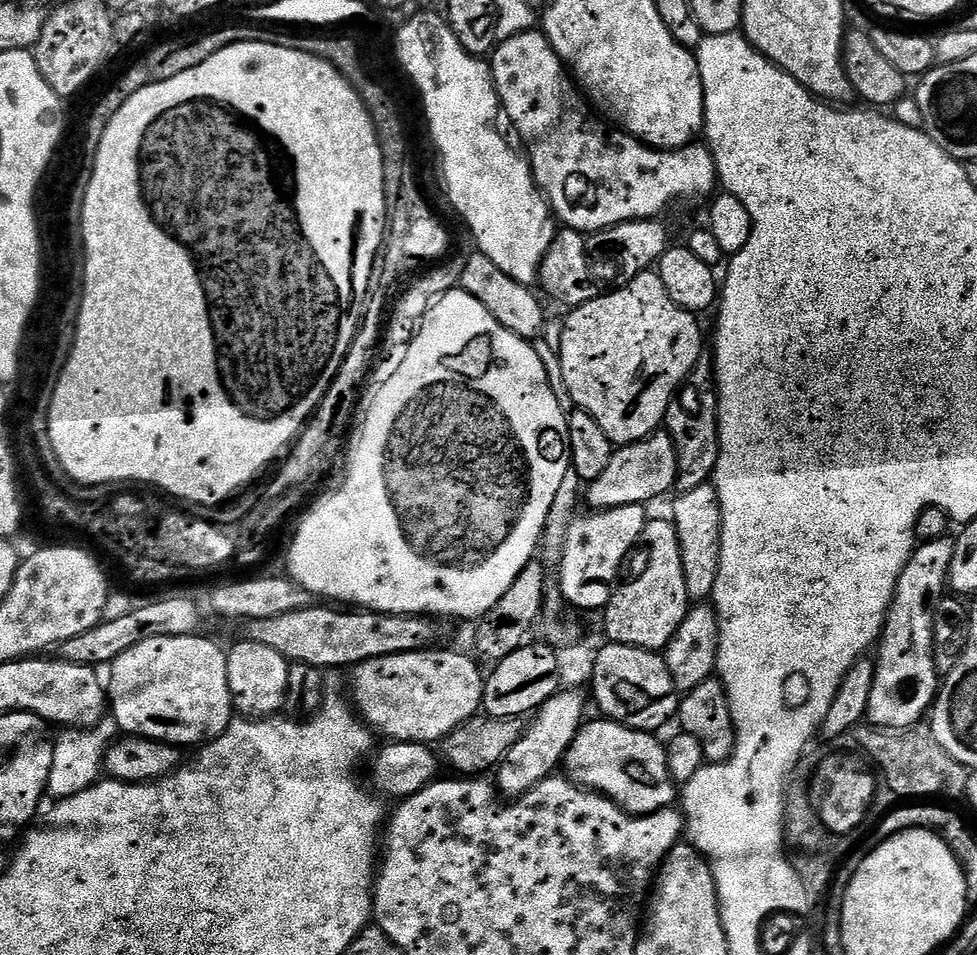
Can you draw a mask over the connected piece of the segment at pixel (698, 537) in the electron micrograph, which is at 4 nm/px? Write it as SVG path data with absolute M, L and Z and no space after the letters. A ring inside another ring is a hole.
M709 482L689 492L680 492L672 504L670 519L676 525L682 550L682 574L686 574L686 594L689 601L708 602L712 599L714 582L720 573L720 519L722 506L718 502L715 483Z

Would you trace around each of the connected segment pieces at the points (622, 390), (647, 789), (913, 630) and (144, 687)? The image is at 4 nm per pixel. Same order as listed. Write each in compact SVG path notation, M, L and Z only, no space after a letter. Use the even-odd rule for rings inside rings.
M656 270L638 274L638 278L605 291L598 298L571 309L567 315L560 332L560 376L575 407L589 412L598 426L606 430L613 445L633 444L651 436L665 423L668 409L682 385L691 377L692 369L701 363L704 336L696 321L699 319L666 294L666 286L662 286L662 278Z
M589 719L574 738L566 757L567 775L581 788L608 796L633 816L650 816L673 807L678 788L668 773L667 747L659 744L653 733L639 732L615 720L599 719Z
M951 535L921 543L898 578L888 618L884 621L884 630L878 641L880 653L874 656L876 673L866 713L869 725L878 728L915 728L935 705L942 687L941 673L936 670L936 605L945 595L955 549L956 541Z
M204 634L150 638L146 642L138 642L138 646L130 646L126 654L112 661L110 671L112 677L107 677L106 695L110 701L110 714L116 719L116 727L121 733L177 746L203 746L209 740L219 740L234 719L227 651L207 640Z

